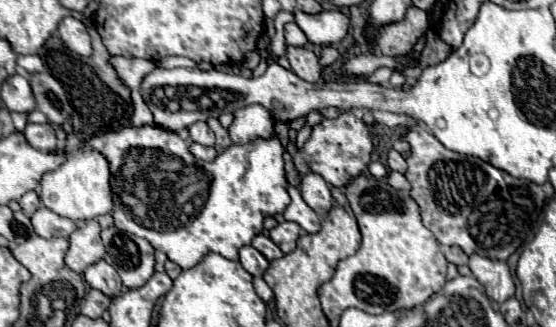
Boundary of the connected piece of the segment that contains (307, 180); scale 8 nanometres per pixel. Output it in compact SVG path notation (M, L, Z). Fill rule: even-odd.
M309 173L301 179L301 187L299 187L305 203L319 215L325 217L331 207L333 207L333 197L331 197L331 189L329 185L323 181L323 177Z

